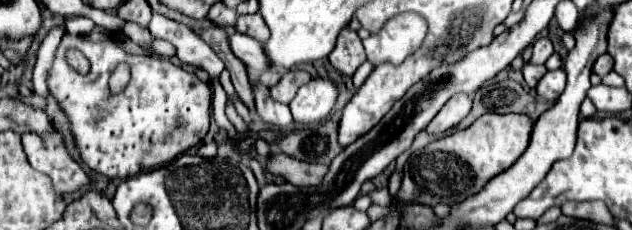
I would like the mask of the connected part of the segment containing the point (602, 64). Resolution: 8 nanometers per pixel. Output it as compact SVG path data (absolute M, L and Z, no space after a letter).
M602 54L596 62L594 62L594 72L598 74L598 76L606 76L610 70L612 70L612 56L610 54Z

